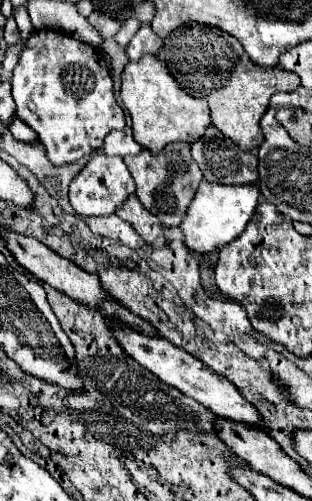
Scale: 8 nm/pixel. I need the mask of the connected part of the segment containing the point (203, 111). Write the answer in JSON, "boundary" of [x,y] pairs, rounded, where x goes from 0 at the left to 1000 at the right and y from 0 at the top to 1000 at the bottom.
{"boundary":[[[468,108],[436,124],[410,124],[391,144],[391,208],[423,232],[423,259],[442,287],[506,303],[545,283],[583,279],[615,283],[654,267],[654,255],[673,248],[673,220],[654,200],[609,192],[577,168],[551,156],[538,132],[494,108]]]}

